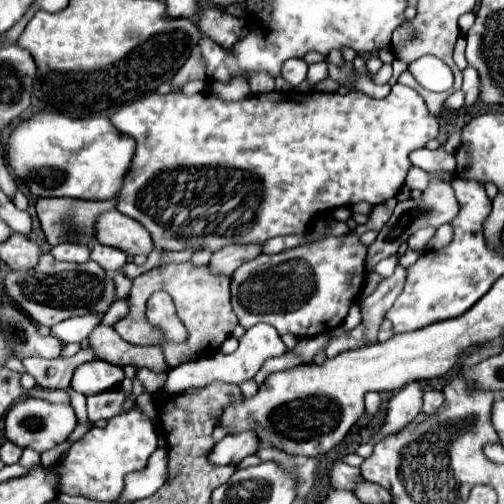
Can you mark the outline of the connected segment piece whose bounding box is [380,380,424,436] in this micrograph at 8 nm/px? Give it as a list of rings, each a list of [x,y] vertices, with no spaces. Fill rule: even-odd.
[[[420,380],[406,384],[398,394],[394,394],[392,400],[388,402],[388,414],[380,434],[388,436],[390,432],[398,432],[402,426],[410,424],[414,416],[422,412],[422,396],[424,388]]]

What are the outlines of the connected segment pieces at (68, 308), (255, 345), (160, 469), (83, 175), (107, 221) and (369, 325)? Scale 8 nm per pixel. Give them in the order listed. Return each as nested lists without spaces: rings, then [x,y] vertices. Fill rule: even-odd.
[[[42,254],[38,264],[30,270],[10,270],[4,278],[6,296],[24,310],[36,324],[52,328],[54,324],[82,316],[86,312],[106,312],[114,300],[114,282],[92,260],[84,264],[60,262],[52,254]]]
[[[256,324],[250,330],[246,330],[246,334],[240,338],[240,346],[232,354],[218,352],[214,356],[186,362],[186,364],[180,364],[178,368],[172,368],[168,372],[168,390],[186,392],[188,388],[204,388],[204,386],[212,384],[214,380],[228,382],[228,384],[242,384],[246,380],[252,380],[268,358],[276,358],[282,354],[286,354],[286,346],[280,340],[276,328],[270,324]]]
[[[158,448],[150,456],[146,470],[134,472],[126,478],[126,488],[118,502],[136,502],[152,496],[154,492],[158,492],[158,488],[162,488],[162,484],[166,484],[166,476],[168,476],[168,454],[166,448]]]
[[[36,112],[22,120],[8,136],[6,164],[34,196],[110,200],[116,196],[122,176],[130,166],[134,140],[120,134],[108,118],[68,118],[58,112]]]
[[[108,210],[98,216],[94,236],[104,246],[114,246],[130,256],[148,256],[154,250],[146,228],[142,228],[136,220],[120,214],[118,210]]]
[[[396,266],[394,276],[384,278],[382,284],[378,284],[378,288],[370,296],[362,298],[362,324],[366,328],[364,330],[366,344],[378,342],[378,332],[384,320],[384,314],[394,304],[396,296],[402,292],[404,280],[406,280],[406,270],[402,266]]]

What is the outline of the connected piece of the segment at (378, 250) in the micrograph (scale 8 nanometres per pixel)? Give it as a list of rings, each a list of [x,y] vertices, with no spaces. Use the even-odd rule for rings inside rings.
[[[442,170],[440,172],[430,172],[430,184],[428,188],[422,192],[422,196],[418,200],[406,200],[406,202],[398,202],[396,210],[392,214],[392,218],[386,222],[386,226],[378,232],[378,238],[368,246],[368,254],[366,254],[366,270],[372,272],[374,266],[384,260],[386,256],[392,256],[398,252],[400,244],[408,240],[408,236],[420,228],[432,226],[432,228],[440,228],[442,224],[448,224],[456,214],[458,214],[458,202],[454,198],[454,192],[450,188],[450,182],[440,180],[442,178]]]

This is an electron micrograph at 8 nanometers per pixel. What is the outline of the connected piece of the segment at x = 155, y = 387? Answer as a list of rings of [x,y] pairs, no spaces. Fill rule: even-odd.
[[[138,368],[136,370],[136,380],[144,386],[144,390],[148,394],[154,394],[154,392],[158,392],[164,386],[166,374],[156,374],[156,372],[150,372],[146,368]]]

